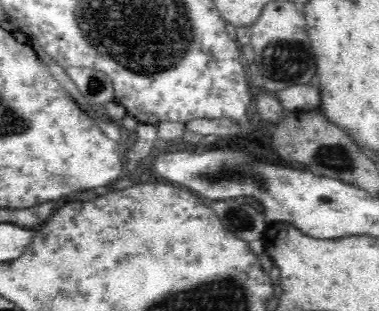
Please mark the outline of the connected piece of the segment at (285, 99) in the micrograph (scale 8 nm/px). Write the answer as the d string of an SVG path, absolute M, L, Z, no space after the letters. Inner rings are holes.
M315 81L278 90L276 97L286 113L291 110L318 110L320 106L320 90L316 87Z

